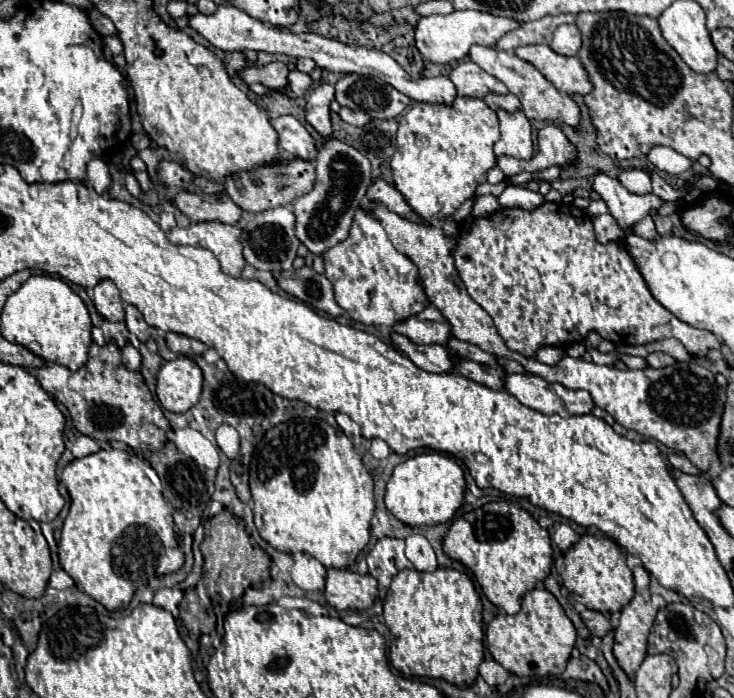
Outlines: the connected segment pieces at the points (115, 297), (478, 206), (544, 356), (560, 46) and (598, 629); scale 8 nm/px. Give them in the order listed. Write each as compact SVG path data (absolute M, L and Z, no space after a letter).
M102 280L94 286L92 300L96 310L110 322L124 322L124 304L112 280Z
M480 196L472 208L470 218L478 218L480 216L490 216L492 212L496 212L500 208L498 204L498 198L496 196Z
M544 346L542 350L536 352L536 360L540 360L542 364L558 364L562 356L564 356L564 350L556 346Z
M562 24L556 32L554 32L554 40L550 44L550 48L562 56L576 56L580 50L580 30L576 28L576 24Z
M584 610L584 612L580 612L580 618L582 618L582 622L586 624L586 628L588 628L594 636L600 636L600 638L602 638L602 636L606 636L606 634L612 630L608 618L606 618L604 614L600 614L600 612Z

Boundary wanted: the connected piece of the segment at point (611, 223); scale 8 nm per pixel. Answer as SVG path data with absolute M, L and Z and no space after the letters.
M612 214L594 216L594 218L592 218L592 224L594 224L594 234L596 234L596 238L598 238L602 244L624 238L622 228L616 224L616 220L612 218Z

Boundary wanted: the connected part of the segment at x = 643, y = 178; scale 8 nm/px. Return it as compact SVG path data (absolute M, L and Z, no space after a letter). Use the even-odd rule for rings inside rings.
M626 170L620 174L620 182L626 190L634 192L634 194L648 194L652 192L650 186L650 176L644 170Z

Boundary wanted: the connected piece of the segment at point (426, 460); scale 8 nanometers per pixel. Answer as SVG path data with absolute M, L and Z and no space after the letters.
M438 452L420 454L400 462L394 468L386 484L384 502L386 502L386 510L406 526L444 524L452 520L456 510L462 506L464 488L466 488L464 472L456 464L456 460Z

